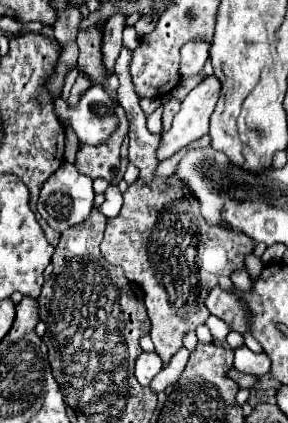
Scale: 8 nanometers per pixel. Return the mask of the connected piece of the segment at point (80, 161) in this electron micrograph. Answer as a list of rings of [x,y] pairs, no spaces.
[[[115,107],[115,113],[119,115],[119,121],[121,121],[119,131],[107,143],[99,145],[99,147],[83,145],[77,153],[75,167],[91,179],[103,177],[103,179],[111,181],[119,171],[119,149],[121,149],[123,139],[129,133],[129,119],[127,119],[127,115],[123,113],[121,107]]]

